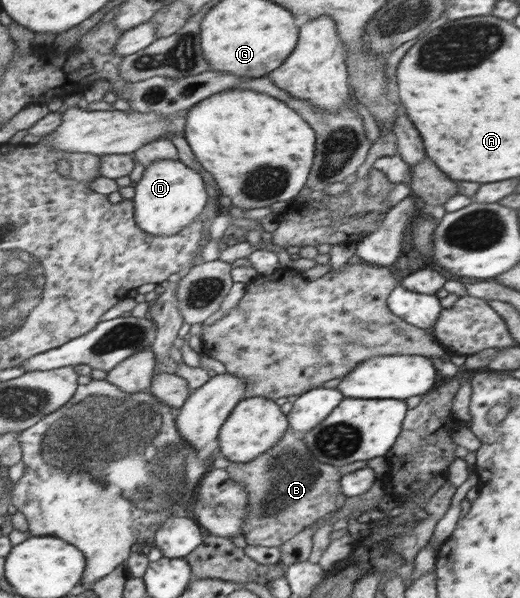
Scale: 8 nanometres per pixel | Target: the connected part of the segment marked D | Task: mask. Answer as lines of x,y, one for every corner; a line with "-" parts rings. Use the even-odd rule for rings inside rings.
156,160
145,168
136,182
135,218
143,231
154,235
177,235
195,219
203,215
210,197
205,190
204,178
179,160

